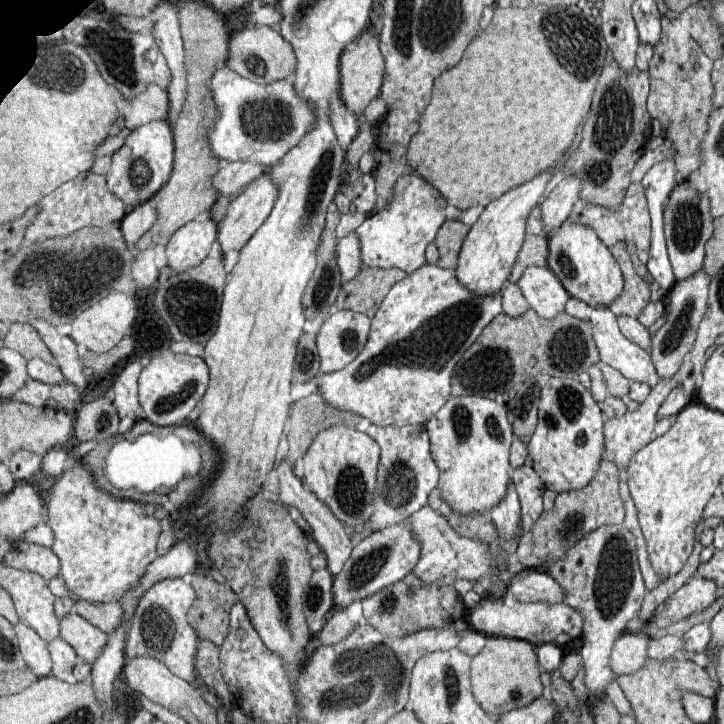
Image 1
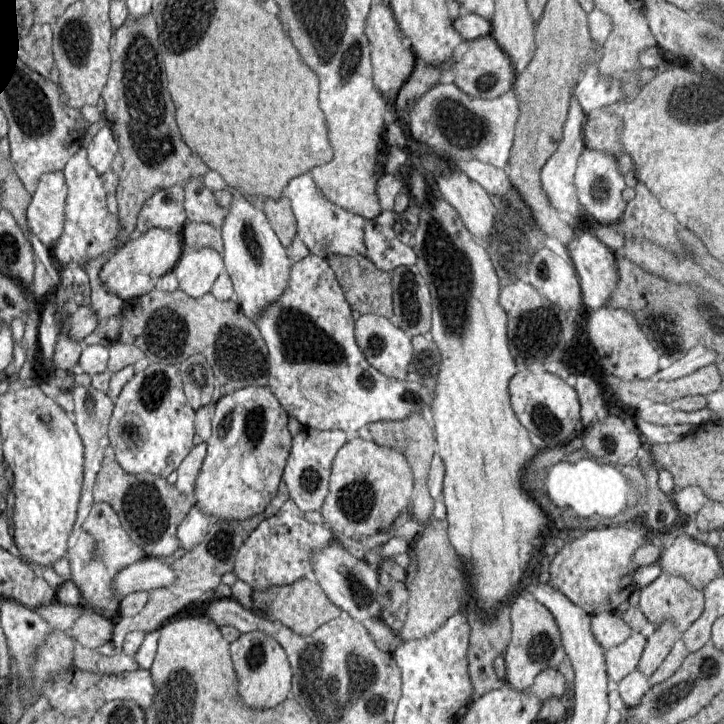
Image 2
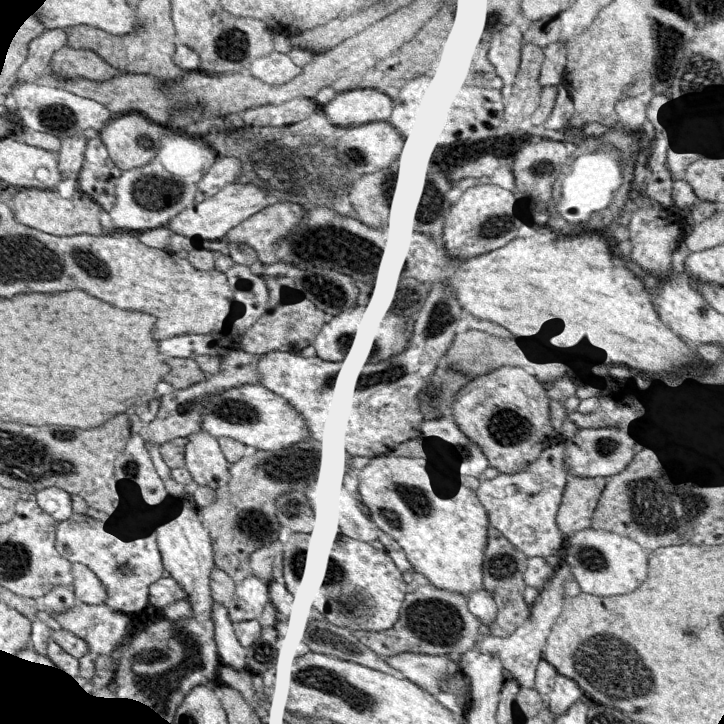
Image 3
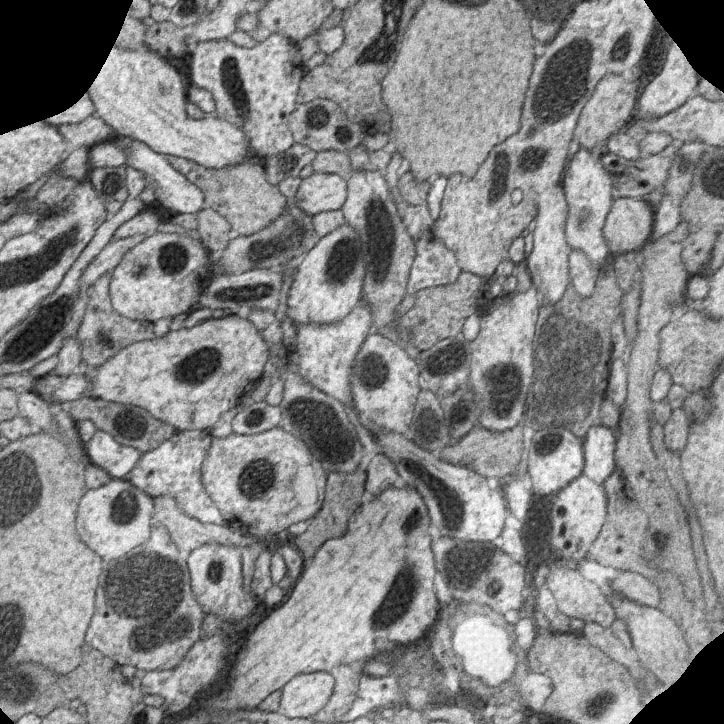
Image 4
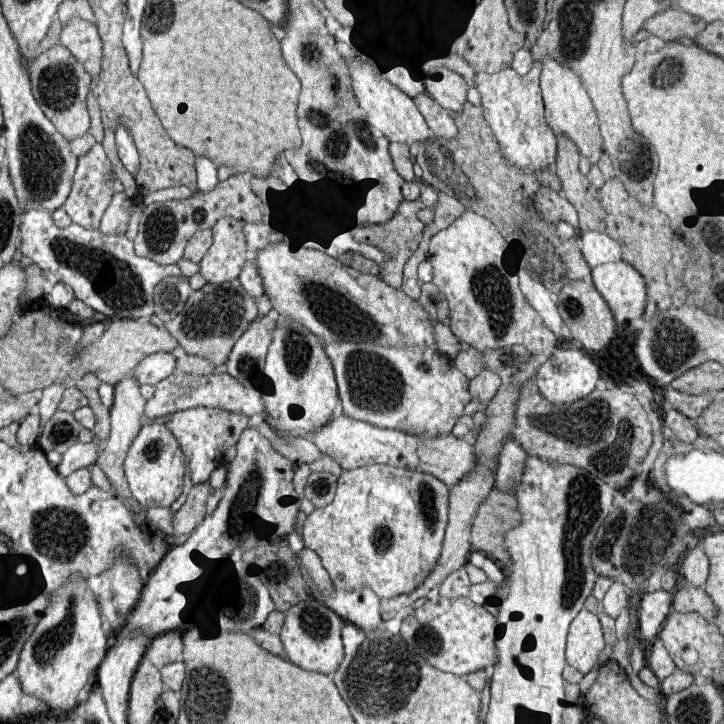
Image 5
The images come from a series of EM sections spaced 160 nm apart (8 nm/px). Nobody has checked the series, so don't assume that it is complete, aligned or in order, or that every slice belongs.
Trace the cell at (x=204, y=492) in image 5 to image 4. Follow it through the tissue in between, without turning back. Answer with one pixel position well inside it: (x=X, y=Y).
(x=104, y=332)

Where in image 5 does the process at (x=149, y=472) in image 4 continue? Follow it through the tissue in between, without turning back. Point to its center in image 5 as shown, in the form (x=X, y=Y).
(x=363, y=608)

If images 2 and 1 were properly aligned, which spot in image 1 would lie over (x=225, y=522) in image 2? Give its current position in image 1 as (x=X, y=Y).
(x=482, y=535)

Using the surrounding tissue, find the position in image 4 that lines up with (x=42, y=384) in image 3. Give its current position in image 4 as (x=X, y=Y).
(x=435, y=62)

